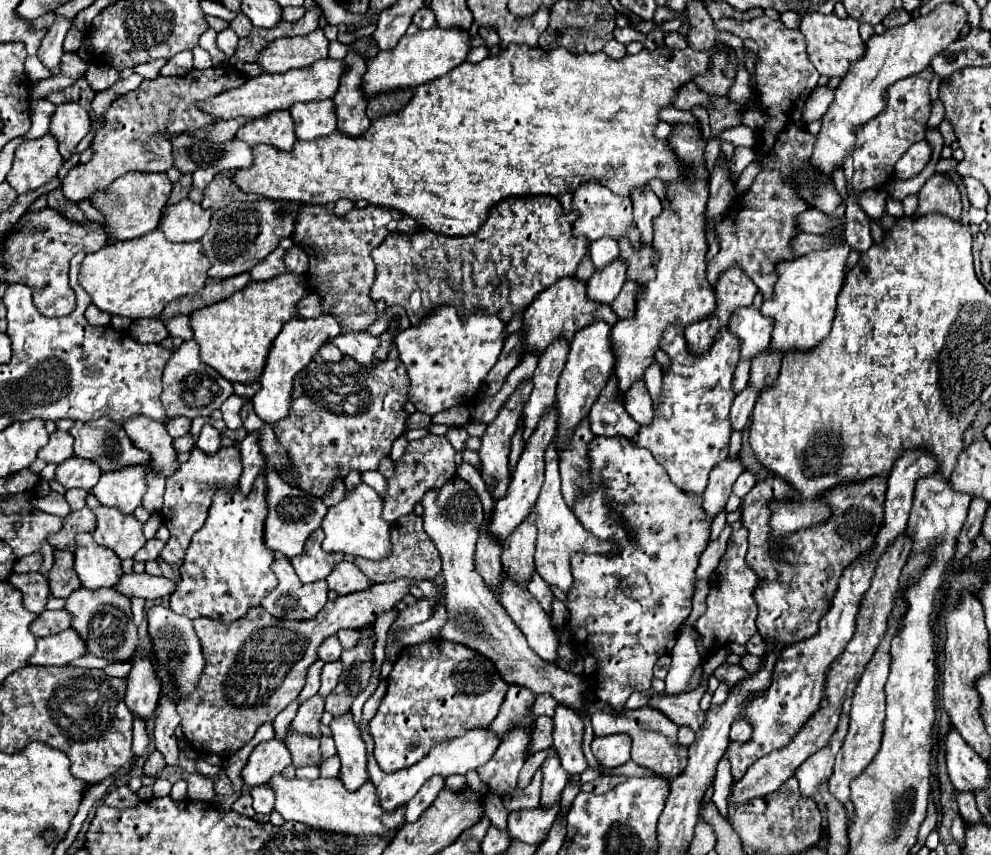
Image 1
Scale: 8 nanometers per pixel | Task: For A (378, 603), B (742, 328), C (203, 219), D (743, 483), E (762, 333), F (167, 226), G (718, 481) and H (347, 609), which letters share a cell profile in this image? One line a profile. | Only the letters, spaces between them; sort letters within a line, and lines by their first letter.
A H
B E
C F
D
G

